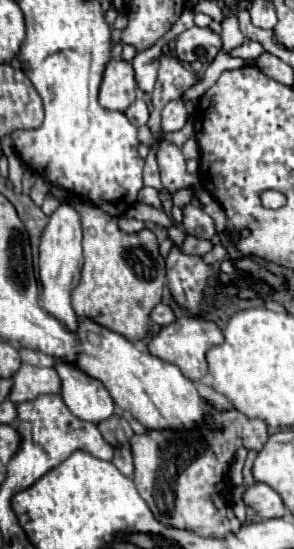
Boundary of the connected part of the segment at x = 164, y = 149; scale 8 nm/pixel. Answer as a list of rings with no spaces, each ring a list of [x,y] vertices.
[[[148,125],[138,127],[138,139],[140,139],[140,143],[144,143],[150,149],[156,147],[156,159],[158,159],[158,165],[160,165],[162,185],[166,187],[168,193],[174,193],[174,191],[184,189],[184,187],[200,189],[198,177],[190,175],[186,171],[186,159],[184,159],[180,147],[172,145],[166,139],[156,139]]]

